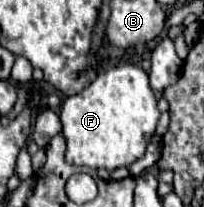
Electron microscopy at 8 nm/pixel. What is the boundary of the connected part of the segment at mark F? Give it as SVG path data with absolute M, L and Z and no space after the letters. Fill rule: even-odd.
M118 64L100 70L80 94L68 96L60 110L62 134L66 136L66 162L74 166L114 170L130 166L144 156L158 122L156 96L148 84L148 74L134 64Z

